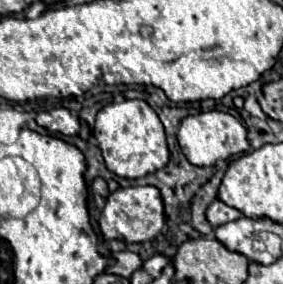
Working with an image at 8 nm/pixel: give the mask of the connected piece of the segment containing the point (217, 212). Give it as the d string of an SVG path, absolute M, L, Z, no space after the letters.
M215 199L209 207L207 207L207 221L213 225L213 227L219 227L223 223L229 223L229 221L235 221L239 219L241 213L229 205L225 205L223 201Z

